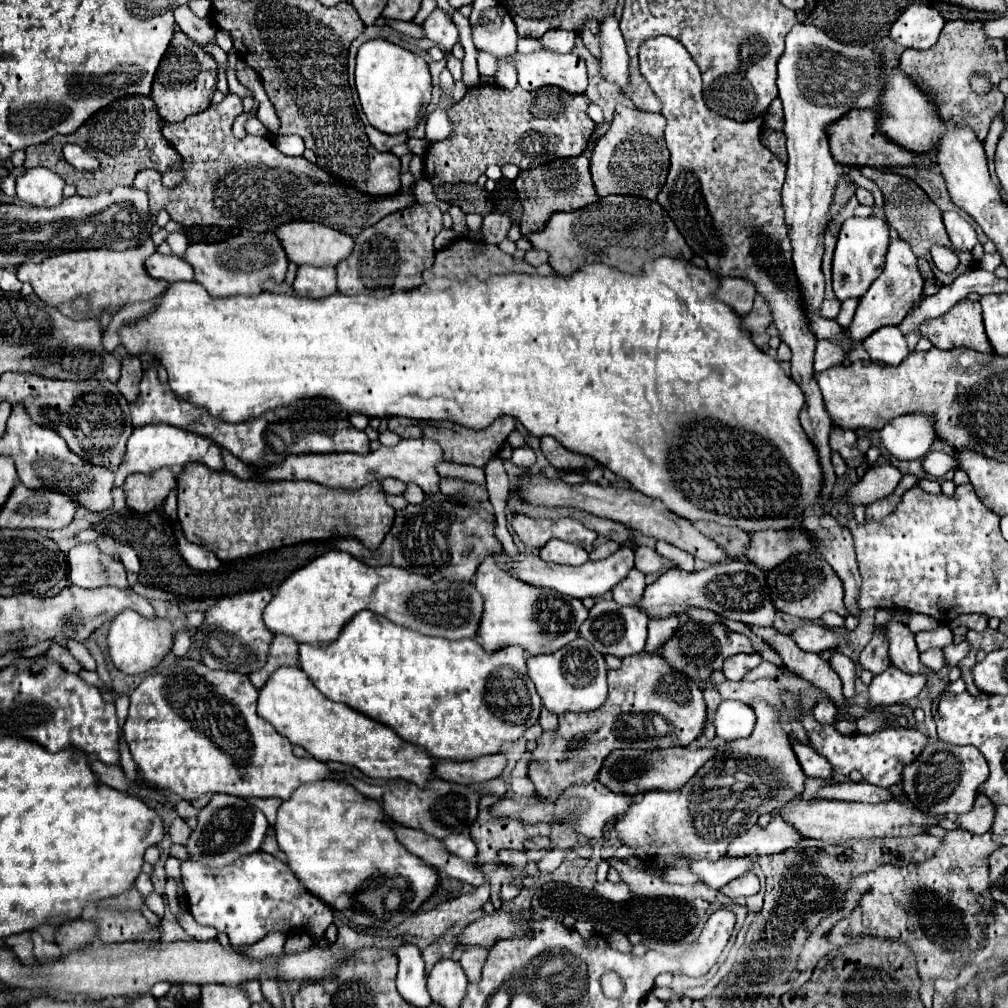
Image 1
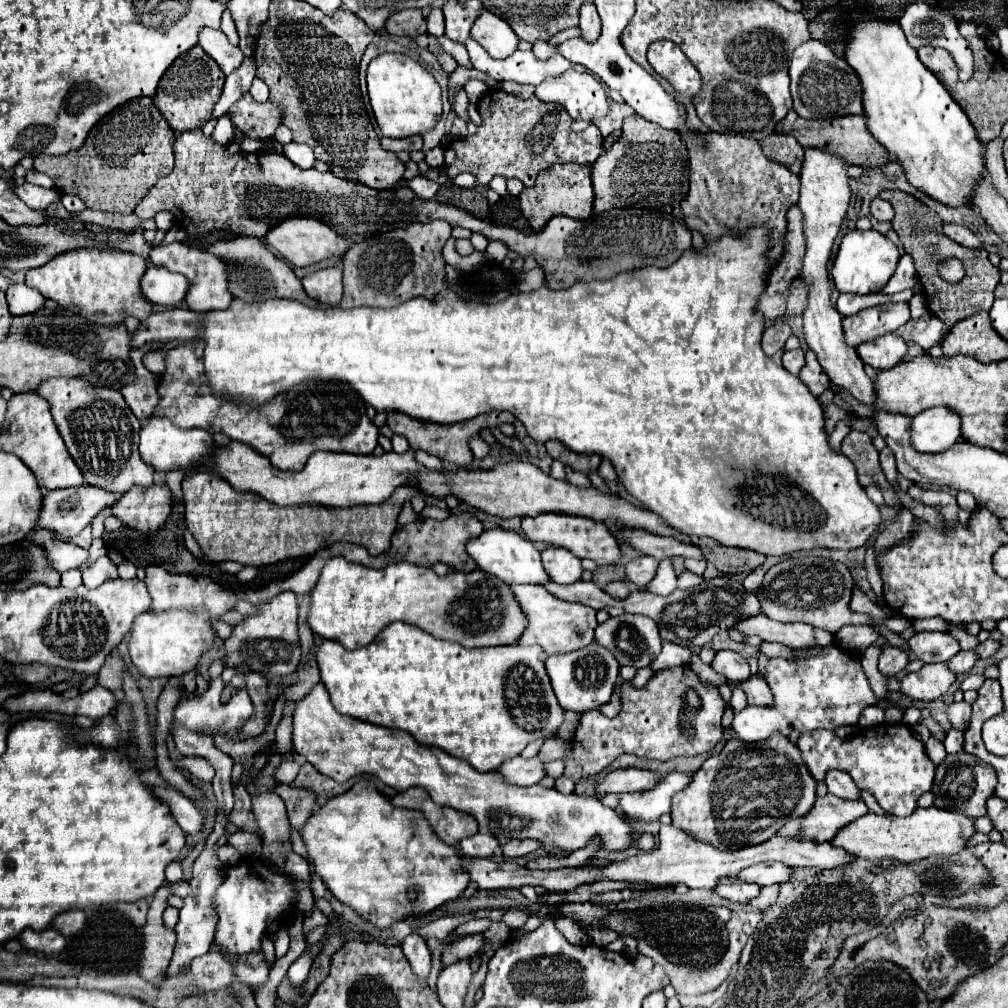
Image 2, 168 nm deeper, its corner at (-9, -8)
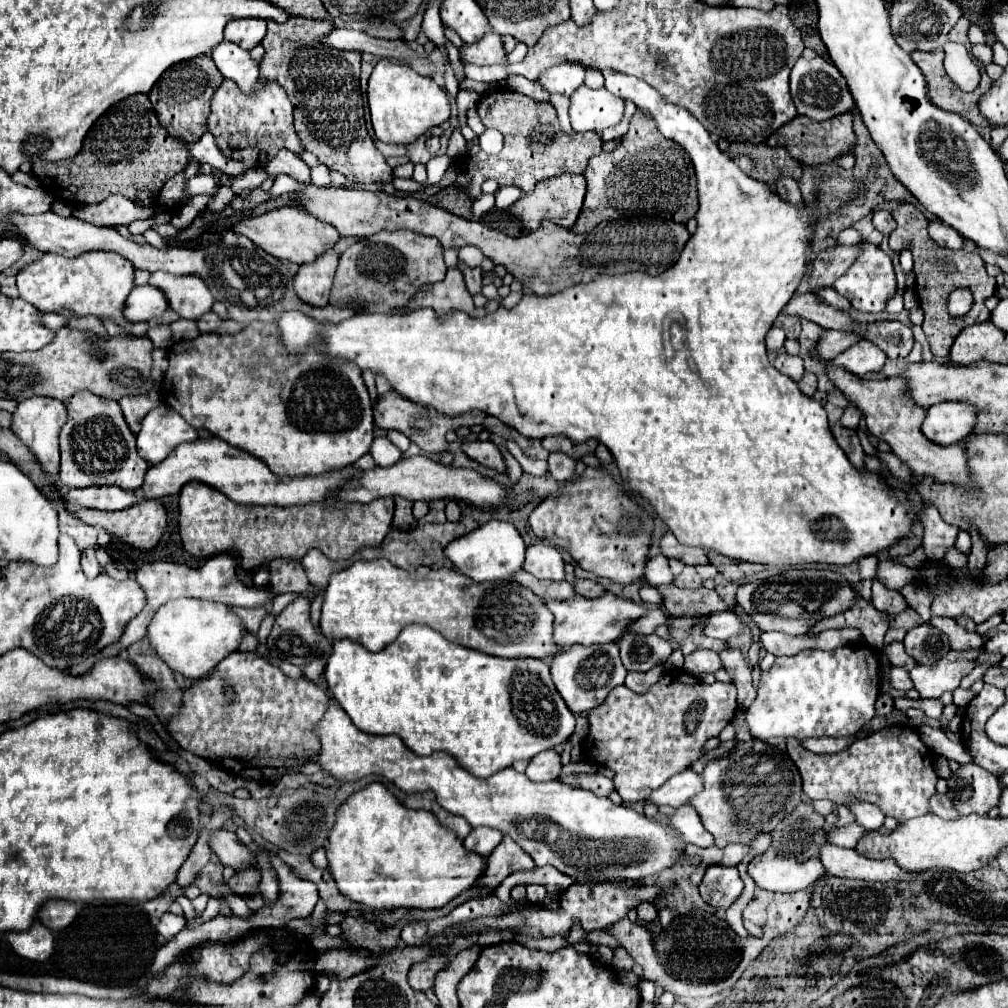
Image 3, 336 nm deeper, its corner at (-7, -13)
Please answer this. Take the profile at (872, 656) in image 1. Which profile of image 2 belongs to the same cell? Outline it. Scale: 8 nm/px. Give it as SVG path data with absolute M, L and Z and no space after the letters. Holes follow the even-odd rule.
M890 646L890 648L886 648L886 650L882 652L878 668L880 668L880 672L882 672L884 676L896 676L900 670L904 670L904 666L906 666L908 662L910 662L910 656L908 656L906 650L896 648L896 646Z

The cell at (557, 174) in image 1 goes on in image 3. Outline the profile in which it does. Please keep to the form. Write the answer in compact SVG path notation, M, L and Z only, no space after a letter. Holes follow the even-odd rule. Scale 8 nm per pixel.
M562 173L558 177L548 177L548 179L538 181L534 193L522 195L510 207L510 211L524 223L524 227L528 231L536 231L542 221L552 221L556 225L572 229L576 219L578 219L578 215L580 215L580 209L582 209L582 203L584 203L584 193L586 193L586 179L584 179L584 175Z

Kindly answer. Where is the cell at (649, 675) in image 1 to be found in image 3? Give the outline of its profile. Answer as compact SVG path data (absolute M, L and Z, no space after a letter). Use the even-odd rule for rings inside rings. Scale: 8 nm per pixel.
M678 671L664 673L646 693L634 693L626 685L614 687L606 701L588 713L590 731L586 749L594 747L596 763L614 771L616 791L623 802L644 801L672 775L686 771L704 751L704 743L716 737L736 713L736 691L732 683L706 685Z

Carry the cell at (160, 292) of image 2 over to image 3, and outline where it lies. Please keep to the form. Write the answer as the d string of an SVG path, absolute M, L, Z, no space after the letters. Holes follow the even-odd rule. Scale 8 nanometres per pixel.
M138 285L126 299L124 315L128 321L148 321L152 317L160 317L168 309L166 295L162 289L154 289L152 285Z

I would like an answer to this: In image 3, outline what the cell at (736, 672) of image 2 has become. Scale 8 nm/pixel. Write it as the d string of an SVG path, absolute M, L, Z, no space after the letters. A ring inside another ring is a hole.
M698 649L684 659L684 671L694 677L698 677L702 673L716 673L718 669L724 669L724 665L722 665L722 659L718 657L716 651Z

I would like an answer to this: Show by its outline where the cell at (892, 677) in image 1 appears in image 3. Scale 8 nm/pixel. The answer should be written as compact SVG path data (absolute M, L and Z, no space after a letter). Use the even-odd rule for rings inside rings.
M950 651L936 665L916 665L910 671L914 689L922 699L938 699L942 693L958 689L962 677L976 667L974 661L980 653L982 651Z

